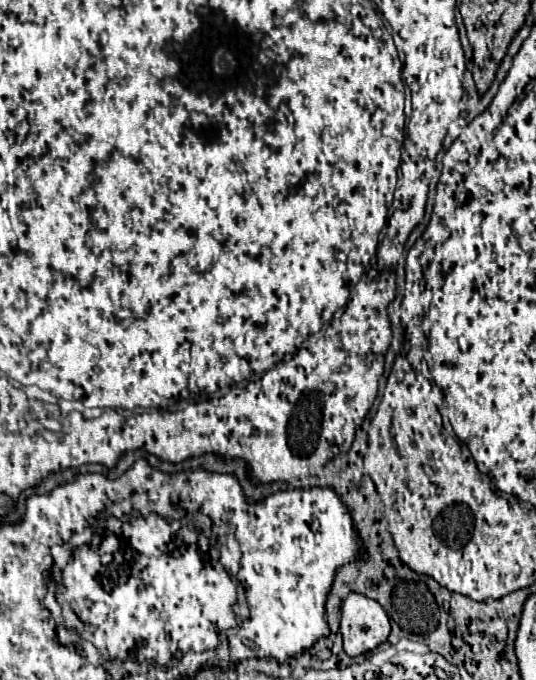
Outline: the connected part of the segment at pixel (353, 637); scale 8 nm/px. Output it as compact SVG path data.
M350 592L342 600L340 612L340 632L348 656L366 654L388 640L392 630L390 618L376 600Z

